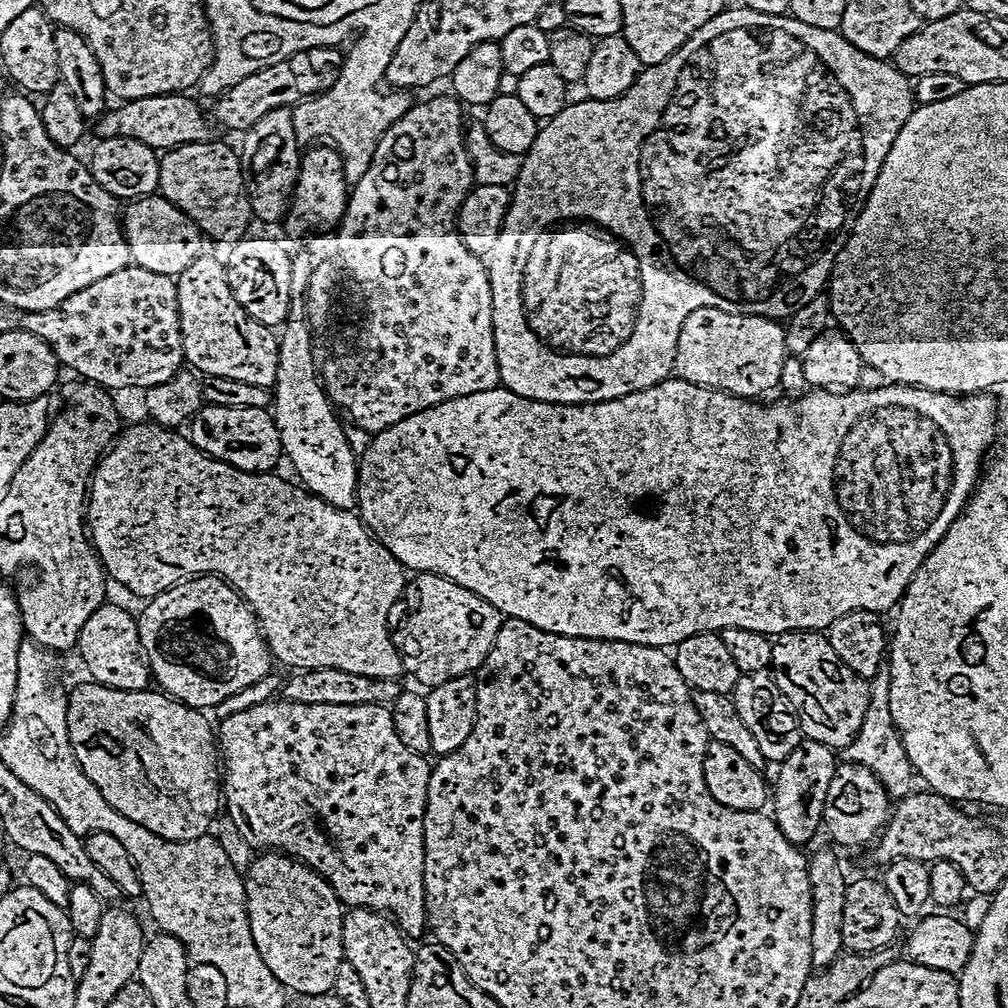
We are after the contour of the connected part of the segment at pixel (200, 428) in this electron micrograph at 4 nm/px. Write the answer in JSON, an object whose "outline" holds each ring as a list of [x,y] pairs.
{"outline":[[[204,404],[190,420],[191,426],[190,439],[192,443],[198,445],[206,454],[210,454],[238,470],[271,472],[277,467],[276,463],[281,463],[282,453],[280,450],[280,439],[278,438],[278,426],[272,421],[271,411],[263,408],[235,408],[234,406]]]}

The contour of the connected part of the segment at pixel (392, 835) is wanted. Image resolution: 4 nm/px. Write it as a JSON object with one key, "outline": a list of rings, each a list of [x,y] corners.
{"outline":[[[273,698],[262,702],[258,706],[250,706],[250,710],[241,710],[239,714],[230,714],[230,718],[219,721],[218,724],[218,752],[222,757],[222,804],[226,809],[226,815],[238,826],[238,834],[246,838],[246,842],[253,850],[275,850],[285,856],[291,856],[294,860],[299,860],[301,864],[315,870],[323,880],[334,890],[334,894],[340,899],[341,905],[348,908],[373,908],[375,912],[382,912],[392,917],[396,925],[404,931],[404,935],[409,938],[420,936],[428,928],[428,911],[426,910],[426,894],[424,893],[424,811],[428,801],[428,779],[432,773],[429,761],[420,756],[414,750],[406,750],[402,746],[402,738],[398,738],[398,730],[394,730],[394,718],[391,707],[382,704],[355,704],[354,706],[310,706],[302,702],[290,702],[283,698]]]}

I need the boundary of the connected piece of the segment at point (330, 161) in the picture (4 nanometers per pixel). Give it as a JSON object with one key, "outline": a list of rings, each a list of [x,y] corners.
{"outline":[[[324,142],[309,148],[312,149],[309,152],[307,149],[300,157],[298,178],[292,187],[292,198],[282,221],[283,227],[288,227],[296,236],[316,232],[319,228],[335,229],[348,205],[350,182],[344,173],[344,160],[340,153]]]}

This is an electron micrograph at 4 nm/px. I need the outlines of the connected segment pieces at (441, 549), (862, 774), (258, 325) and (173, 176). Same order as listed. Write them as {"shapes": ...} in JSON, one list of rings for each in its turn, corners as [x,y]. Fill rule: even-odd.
{"shapes":[[[[669,378],[669,379],[666,379],[666,380],[663,380],[663,381],[662,381],[662,382],[658,382],[658,383],[657,383],[657,384],[655,384],[655,385],[654,385],[654,386],[650,386],[650,387],[649,387],[649,388],[647,388],[647,389],[646,389],[646,390],[638,390],[638,391],[637,391],[637,392],[635,392],[635,393],[634,393],[634,394],[622,394],[622,398],[614,398],[614,399],[613,399],[613,400],[603,400],[603,401],[602,401],[602,402],[594,402],[594,403],[593,403],[593,404],[551,404],[551,403],[550,403],[550,402],[546,402],[546,401],[545,401],[545,400],[531,400],[531,399],[530,399],[530,398],[526,398],[526,397],[525,397],[525,396],[519,396],[519,395],[518,395],[518,394],[514,394],[514,393],[513,393],[513,392],[512,392],[512,391],[510,391],[510,390],[509,390],[509,388],[506,388],[506,387],[503,387],[503,386],[497,386],[497,387],[494,387],[494,388],[491,388],[491,389],[490,389],[490,390],[478,390],[478,394],[466,394],[466,395],[465,395],[465,396],[463,396],[463,397],[462,397],[462,398],[450,398],[450,399],[449,399],[449,400],[447,400],[447,401],[446,401],[446,402],[442,402],[442,403],[441,403],[441,404],[435,404],[435,405],[434,405],[434,406],[430,406],[430,407],[429,407],[429,408],[427,408],[427,409],[426,409],[426,410],[418,410],[418,414],[410,414],[410,418],[402,418],[402,422],[398,422],[398,423],[397,423],[397,424],[395,424],[395,425],[394,425],[394,426],[390,426],[390,427],[389,427],[389,428],[387,428],[387,429],[386,429],[386,430],[382,430],[382,431],[381,431],[381,432],[377,432],[377,433],[375,433],[375,435],[373,435],[373,436],[372,436],[372,437],[371,437],[371,439],[369,439],[369,440],[372,440],[372,441],[370,441],[370,442],[369,442],[369,444],[368,444],[368,449],[366,449],[366,450],[365,450],[365,452],[362,452],[362,455],[361,455],[361,456],[360,456],[360,457],[359,457],[359,460],[358,460],[358,467],[359,467],[359,469],[360,469],[360,477],[358,477],[358,479],[356,479],[356,502],[357,502],[357,505],[358,505],[358,515],[359,515],[359,517],[360,517],[360,519],[361,519],[361,520],[363,520],[363,521],[364,521],[364,524],[365,524],[365,526],[366,526],[366,527],[368,527],[368,531],[369,531],[369,532],[371,532],[371,533],[372,533],[372,535],[373,535],[373,536],[375,536],[375,537],[376,537],[376,539],[377,539],[377,540],[379,540],[379,542],[380,542],[380,544],[381,544],[381,545],[382,545],[382,546],[386,546],[386,550],[390,550],[390,554],[394,554],[394,558],[395,558],[395,559],[396,559],[396,560],[397,560],[397,561],[398,561],[398,562],[399,562],[399,563],[400,563],[400,564],[402,564],[402,565],[404,565],[404,567],[405,567],[405,569],[408,569],[408,570],[411,570],[411,571],[412,571],[412,572],[413,572],[413,573],[417,573],[417,572],[433,572],[433,573],[434,573],[434,574],[438,574],[438,575],[439,575],[439,576],[445,576],[445,578],[447,578],[447,580],[453,580],[453,581],[454,581],[454,582],[455,582],[455,584],[457,584],[457,585],[458,585],[458,586],[462,586],[462,587],[463,587],[463,588],[465,588],[465,589],[466,589],[466,590],[470,590],[470,591],[471,591],[471,592],[473,592],[473,593],[474,593],[474,594],[478,594],[478,595],[479,595],[479,596],[480,596],[480,597],[481,597],[481,598],[483,598],[483,599],[484,599],[484,600],[485,600],[485,601],[486,601],[486,602],[490,602],[490,603],[491,603],[491,604],[493,604],[493,605],[494,605],[494,607],[496,607],[496,608],[497,608],[497,610],[499,610],[499,611],[500,611],[500,612],[501,612],[501,614],[503,614],[503,615],[504,615],[504,616],[505,616],[505,617],[508,617],[508,618],[511,618],[511,619],[513,619],[513,620],[521,620],[521,621],[522,621],[522,622],[530,622],[530,623],[531,623],[531,624],[533,624],[533,625],[534,625],[534,626],[538,626],[538,627],[539,627],[539,628],[541,628],[541,629],[542,629],[542,630],[546,630],[546,631],[547,631],[547,632],[553,632],[553,633],[554,633],[554,634],[562,634],[562,635],[563,635],[563,636],[581,636],[581,637],[582,637],[582,638],[590,638],[590,639],[591,639],[591,640],[621,640],[621,641],[622,641],[622,642],[630,642],[630,643],[631,643],[631,644],[645,644],[645,645],[646,645],[646,646],[650,646],[650,647],[651,647],[651,648],[662,648],[662,649],[665,649],[665,650],[668,650],[668,649],[671,649],[671,648],[672,648],[672,647],[673,647],[673,646],[675,646],[675,645],[678,645],[678,644],[681,644],[681,643],[682,643],[682,642],[683,642],[683,641],[684,641],[684,640],[685,640],[685,639],[686,639],[686,638],[690,638],[690,637],[691,637],[691,636],[693,636],[693,635],[694,635],[694,634],[698,634],[698,633],[699,633],[699,632],[715,632],[715,633],[719,633],[719,632],[720,632],[720,631],[721,631],[721,629],[724,629],[724,628],[728,628],[728,627],[741,627],[741,628],[742,628],[742,630],[752,630],[752,631],[758,631],[758,632],[760,632],[760,633],[762,633],[762,634],[763,634],[763,635],[764,635],[764,636],[767,636],[767,637],[769,637],[769,638],[775,638],[775,637],[777,637],[777,636],[781,636],[781,635],[782,635],[782,633],[784,633],[784,632],[807,632],[807,631],[809,631],[809,630],[826,630],[826,629],[827,629],[827,628],[828,628],[828,627],[829,627],[829,626],[830,626],[830,625],[831,625],[831,624],[833,624],[833,623],[834,623],[834,622],[838,622],[838,618],[842,618],[842,614],[850,614],[850,613],[851,613],[851,612],[853,612],[853,611],[854,611],[854,610],[870,610],[870,611],[871,611],[871,612],[879,612],[879,613],[881,613],[881,614],[884,614],[884,613],[887,613],[887,612],[886,612],[886,610],[887,610],[887,608],[889,608],[889,610],[892,610],[892,609],[895,609],[895,608],[896,608],[896,607],[897,607],[897,605],[899,605],[899,602],[900,602],[900,599],[902,599],[902,597],[904,597],[904,592],[905,592],[905,591],[906,591],[906,589],[907,589],[907,588],[908,588],[908,583],[910,583],[910,581],[911,581],[911,580],[912,580],[912,579],[913,579],[913,578],[914,578],[914,574],[915,574],[915,573],[916,573],[916,571],[917,571],[917,570],[918,570],[918,566],[922,566],[922,562],[923,562],[923,561],[924,561],[924,559],[926,559],[926,558],[927,558],[927,557],[928,557],[928,555],[929,555],[929,554],[930,554],[930,550],[934,550],[934,546],[935,546],[935,545],[936,545],[936,544],[937,544],[937,542],[938,542],[938,541],[939,541],[939,540],[941,540],[941,538],[942,538],[942,537],[943,537],[943,536],[944,536],[944,535],[945,535],[945,534],[946,534],[946,530],[950,530],[950,526],[951,526],[951,525],[952,525],[952,523],[953,523],[953,522],[954,522],[954,518],[958,518],[958,514],[959,514],[959,513],[960,513],[960,511],[962,511],[962,510],[963,510],[963,509],[964,509],[964,506],[965,506],[965,504],[967,504],[967,503],[968,503],[968,498],[969,498],[969,496],[971,496],[971,495],[972,495],[972,492],[973,492],[973,490],[974,490],[974,489],[976,489],[976,486],[977,486],[977,483],[978,483],[978,481],[979,481],[979,479],[980,479],[980,477],[981,477],[981,475],[982,475],[982,465],[983,465],[983,464],[984,464],[984,463],[985,463],[985,460],[986,460],[986,455],[985,455],[985,456],[984,456],[984,451],[986,451],[986,450],[987,450],[987,448],[988,448],[988,447],[990,447],[990,446],[991,446],[991,444],[992,444],[992,439],[994,439],[994,438],[995,438],[995,436],[998,436],[998,411],[997,411],[997,412],[996,412],[996,400],[995,400],[995,398],[994,398],[994,397],[992,397],[992,394],[989,394],[989,393],[988,393],[988,392],[973,392],[973,393],[972,393],[972,395],[970,395],[970,396],[955,396],[955,395],[954,395],[954,394],[950,394],[950,393],[949,393],[949,392],[931,392],[931,391],[930,391],[930,390],[926,390],[926,389],[925,389],[925,388],[915,388],[915,387],[914,387],[914,386],[910,386],[910,385],[909,385],[909,384],[890,384],[890,383],[887,383],[887,382],[884,382],[884,383],[881,383],[881,385],[882,385],[882,386],[881,386],[881,388],[864,388],[864,387],[865,387],[865,386],[857,386],[857,387],[855,387],[855,388],[853,388],[853,389],[851,389],[851,390],[829,390],[829,389],[827,389],[827,388],[812,388],[812,389],[811,389],[811,390],[809,390],[809,391],[807,391],[807,392],[805,392],[805,393],[804,393],[804,395],[803,395],[803,396],[801,396],[801,397],[799,397],[799,398],[780,398],[780,399],[784,399],[784,400],[776,400],[776,401],[774,401],[774,402],[773,402],[773,404],[760,404],[760,403],[764,403],[764,402],[753,402],[753,401],[752,401],[752,400],[751,400],[751,399],[748,399],[748,398],[745,398],[745,397],[743,397],[743,396],[735,396],[735,395],[734,395],[734,394],[730,394],[730,393],[729,393],[729,392],[717,392],[717,391],[715,391],[715,390],[713,390],[713,389],[711,389],[711,388],[707,388],[707,387],[706,387],[706,386],[698,386],[698,385],[697,385],[697,384],[695,384],[695,383],[694,383],[694,382],[686,382],[686,381],[685,381],[685,380],[681,380],[681,379],[679,379],[679,378]]],[[[837,763],[836,772],[830,778],[830,790],[826,790],[822,821],[826,832],[828,828],[829,834],[848,848],[860,848],[863,844],[871,845],[879,837],[888,823],[889,815],[890,797],[882,782],[878,782],[878,778],[874,778],[866,766]]],[[[201,254],[175,277],[175,282],[185,361],[204,376],[238,378],[238,382],[271,389],[278,374],[277,333],[238,306],[238,298],[228,285],[225,265]]],[[[215,138],[167,149],[160,156],[158,192],[178,210],[184,211],[205,237],[225,240],[228,246],[243,241],[248,223],[254,220],[237,149]]]]}

